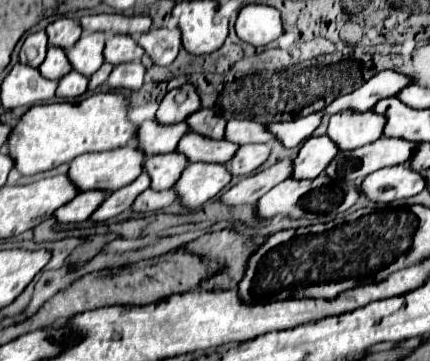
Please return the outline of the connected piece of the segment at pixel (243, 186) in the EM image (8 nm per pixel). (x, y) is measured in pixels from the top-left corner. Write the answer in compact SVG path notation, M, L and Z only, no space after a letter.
M293 158L279 160L275 166L241 178L235 186L231 186L219 200L223 204L255 204L263 194L267 194L273 186L293 176Z

